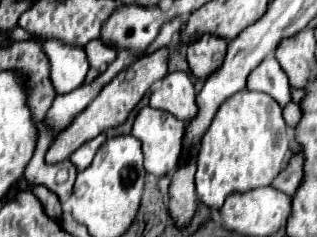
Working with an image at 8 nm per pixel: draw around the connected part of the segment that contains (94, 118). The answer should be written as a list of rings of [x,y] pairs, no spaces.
[[[160,49],[158,53],[152,53],[150,57],[142,57],[134,65],[130,65],[130,69],[124,69],[122,73],[118,73],[118,77],[114,77],[114,81],[110,81],[110,85],[106,85],[106,89],[102,89],[100,97],[94,99],[86,107],[86,113],[82,113],[82,117],[76,117],[74,125],[70,125],[70,129],[66,129],[66,133],[62,133],[62,137],[58,137],[58,141],[54,141],[54,145],[50,145],[50,149],[45,155],[45,162],[48,165],[60,163],[60,161],[68,159],[70,153],[74,153],[82,143],[94,139],[98,133],[102,133],[110,127],[122,125],[126,121],[128,113],[138,105],[138,101],[150,89],[150,85],[164,79],[166,73],[168,73],[168,49]]]

